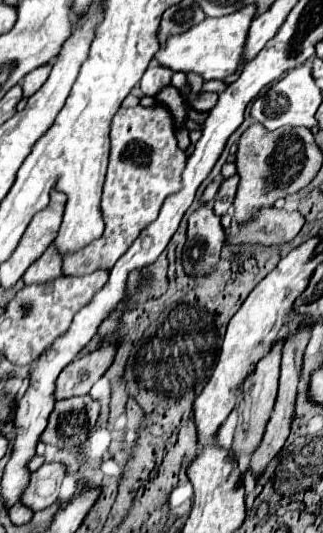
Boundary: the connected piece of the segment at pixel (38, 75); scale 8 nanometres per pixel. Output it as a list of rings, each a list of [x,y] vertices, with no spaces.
[[[43,65],[43,67],[31,71],[29,75],[25,75],[25,79],[21,83],[21,87],[23,87],[23,99],[29,99],[33,93],[37,93],[37,89],[41,89],[45,79],[49,77],[49,69],[51,69],[51,65]]]

